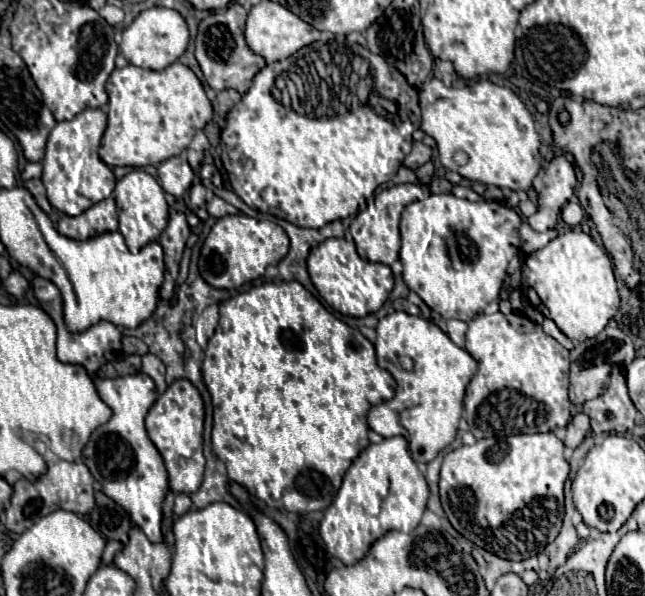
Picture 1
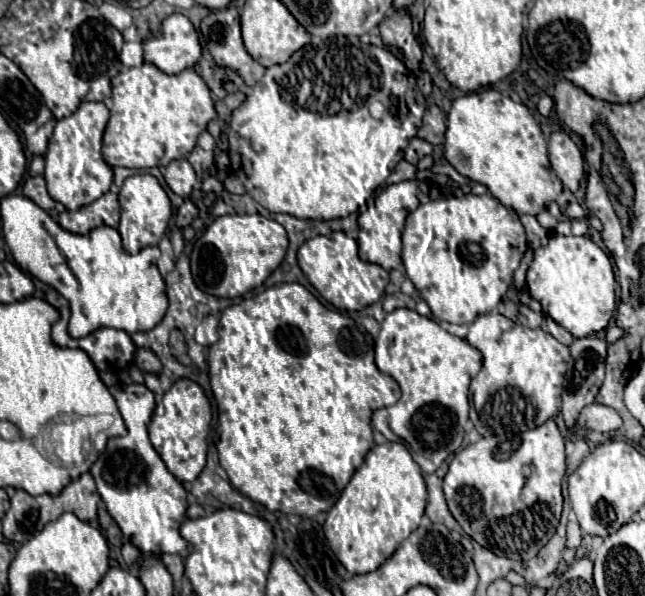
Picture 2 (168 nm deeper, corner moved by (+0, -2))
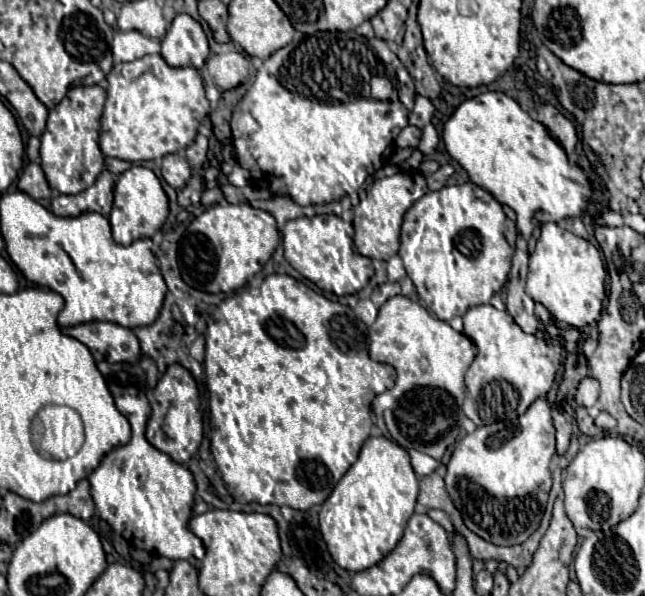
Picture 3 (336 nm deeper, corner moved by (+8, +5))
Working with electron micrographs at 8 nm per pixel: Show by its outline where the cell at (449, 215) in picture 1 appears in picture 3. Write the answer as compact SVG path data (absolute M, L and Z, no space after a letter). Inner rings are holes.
M468 182L464 186L444 186L436 192L426 192L410 206L410 210L404 214L398 254L404 260L406 274L414 282L418 298L428 308L428 312L444 322L450 322L454 316L464 316L464 312L472 306L488 304L492 294L500 292L511 269L514 242L516 224L504 214L502 204L494 200L494 196L484 188Z

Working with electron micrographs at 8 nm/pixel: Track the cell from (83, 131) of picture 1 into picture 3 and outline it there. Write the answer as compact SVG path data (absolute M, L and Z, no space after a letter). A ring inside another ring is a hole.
M74 86L66 98L50 110L48 126L40 136L40 166L52 190L60 194L78 194L86 190L104 170L104 154L98 146L100 116L104 110L106 92L100 86Z

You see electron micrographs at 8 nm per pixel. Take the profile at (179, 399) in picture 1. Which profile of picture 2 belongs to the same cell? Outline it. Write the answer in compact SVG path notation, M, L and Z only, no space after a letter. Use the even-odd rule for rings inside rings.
M178 379L156 405L148 427L149 439L170 469L180 481L194 481L206 465L206 437L209 435L212 409L202 387L190 379ZM160 429L160 431L158 431Z

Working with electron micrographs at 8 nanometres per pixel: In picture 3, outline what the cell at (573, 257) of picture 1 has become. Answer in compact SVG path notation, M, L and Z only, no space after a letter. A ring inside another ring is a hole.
M556 222L542 224L542 234L530 254L526 276L526 292L534 302L540 302L554 320L574 328L594 324L602 312L606 298L606 268L600 252L588 240L560 228Z

